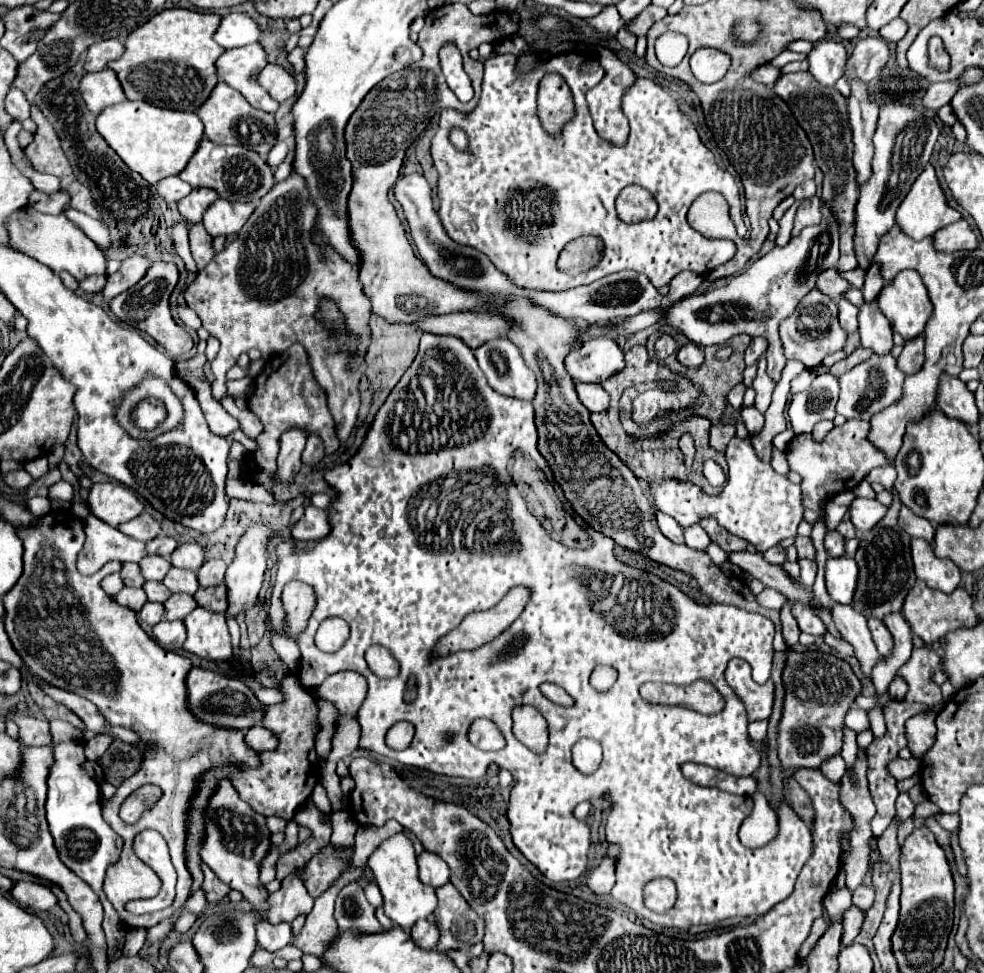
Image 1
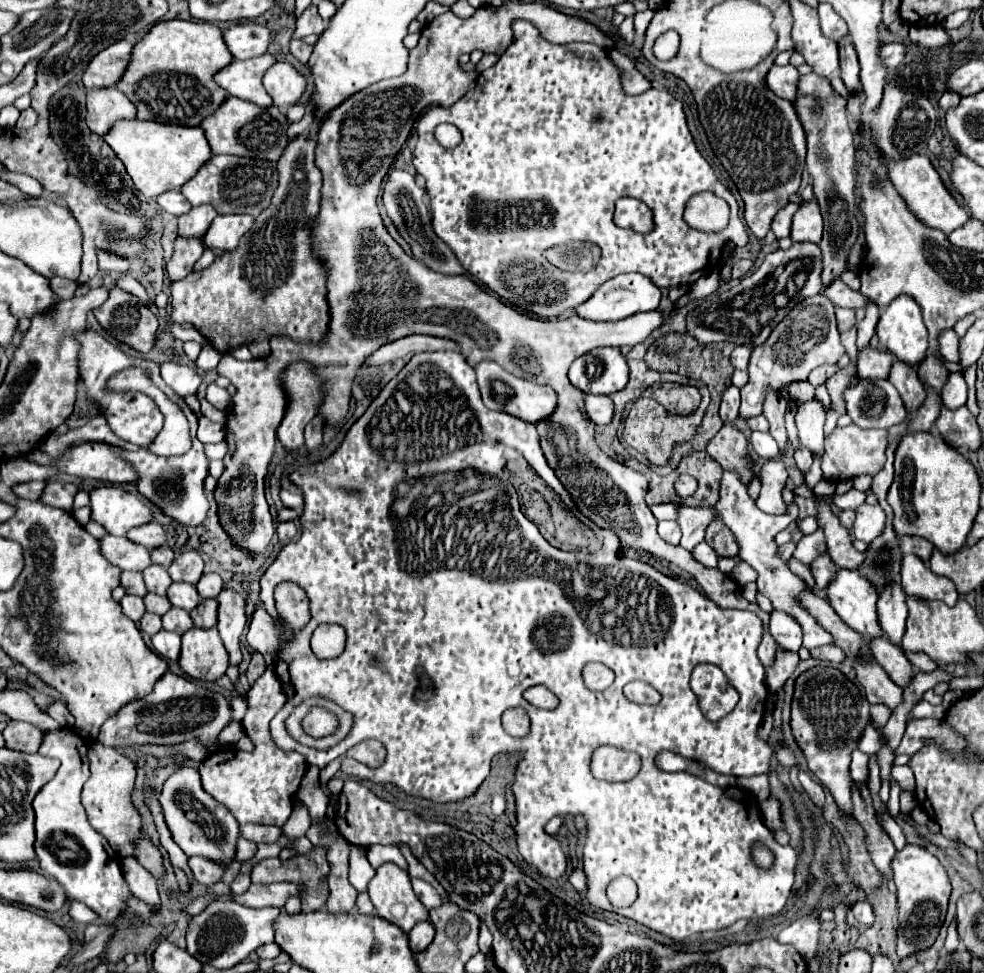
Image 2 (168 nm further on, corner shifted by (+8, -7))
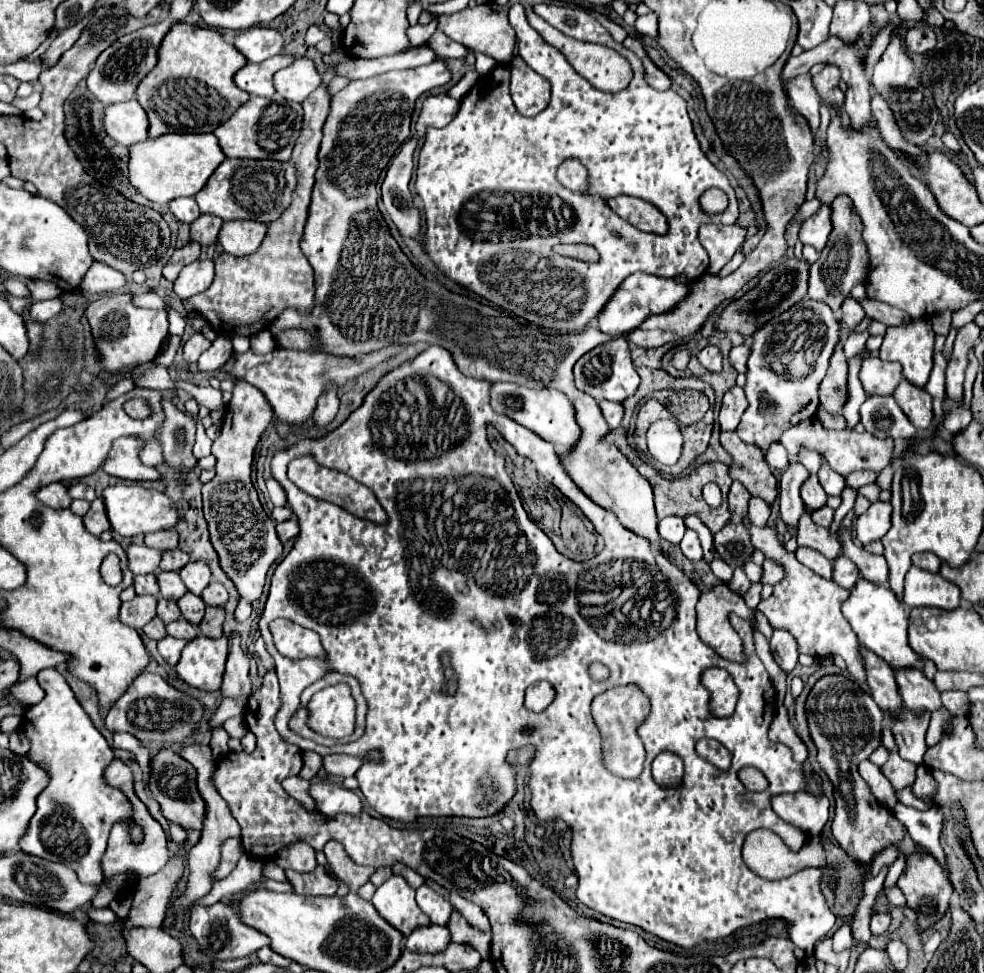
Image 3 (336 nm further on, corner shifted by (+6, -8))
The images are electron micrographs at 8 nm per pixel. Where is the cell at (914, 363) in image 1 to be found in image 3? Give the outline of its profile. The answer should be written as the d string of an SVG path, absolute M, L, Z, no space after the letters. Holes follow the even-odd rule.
M902 379L894 391L894 399L916 429L926 429L932 423L932 397L924 389Z

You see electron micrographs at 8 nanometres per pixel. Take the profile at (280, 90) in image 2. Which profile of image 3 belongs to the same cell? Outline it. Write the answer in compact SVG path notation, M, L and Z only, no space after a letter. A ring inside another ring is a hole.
M300 57L296 59L290 67L280 69L274 75L274 87L276 91L288 99L288 101L296 101L302 103L318 85L322 83L316 65L312 59Z

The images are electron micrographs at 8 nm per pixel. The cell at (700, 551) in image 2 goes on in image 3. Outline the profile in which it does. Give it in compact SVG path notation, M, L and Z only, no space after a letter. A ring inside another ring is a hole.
M718 557L710 563L710 569L712 569L712 573L714 573L722 583L728 583L728 581L732 579L732 569L730 569L724 561L720 561Z

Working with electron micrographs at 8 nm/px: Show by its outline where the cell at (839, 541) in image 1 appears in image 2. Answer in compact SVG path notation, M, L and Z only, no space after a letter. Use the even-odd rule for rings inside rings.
M814 496L816 508L818 508L818 526L824 530L826 536L826 546L828 546L828 556L834 560L834 564L838 568L848 568L848 570L856 570L862 560L864 554L854 550L852 546L852 538L850 532L846 528L840 526L838 516L832 512L830 504L818 496Z

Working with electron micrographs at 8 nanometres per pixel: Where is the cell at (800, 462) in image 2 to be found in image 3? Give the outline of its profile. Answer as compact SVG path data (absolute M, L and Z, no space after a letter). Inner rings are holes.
M810 475L808 481L802 485L802 501L804 501L806 509L808 511L822 509L826 505L826 499L828 499L828 495L824 493L818 477L816 475Z

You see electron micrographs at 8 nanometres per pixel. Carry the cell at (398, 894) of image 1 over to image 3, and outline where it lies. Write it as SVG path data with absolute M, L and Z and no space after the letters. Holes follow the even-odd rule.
M392 875L376 889L372 897L372 905L376 907L380 917L386 919L404 937L408 937L416 927L430 923L430 919L418 909L414 893L416 891L408 887L408 883L400 875Z

